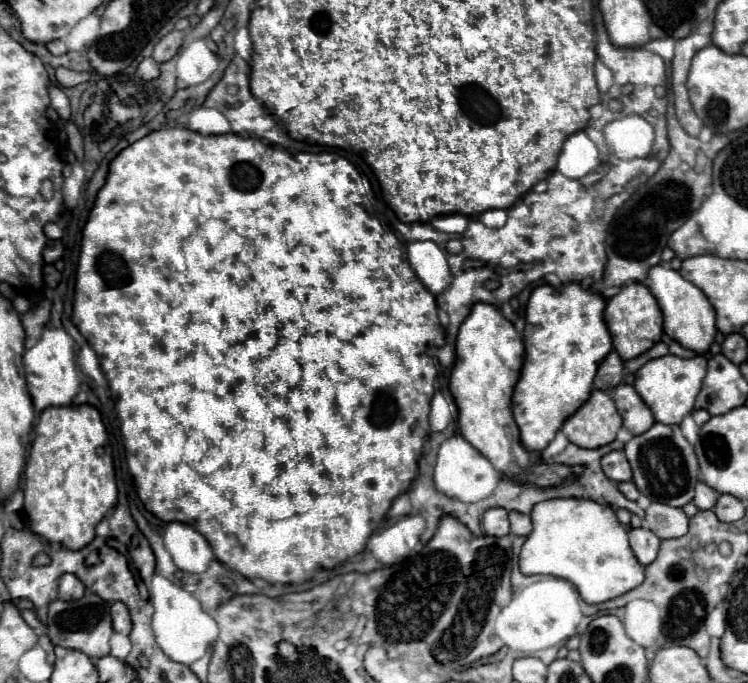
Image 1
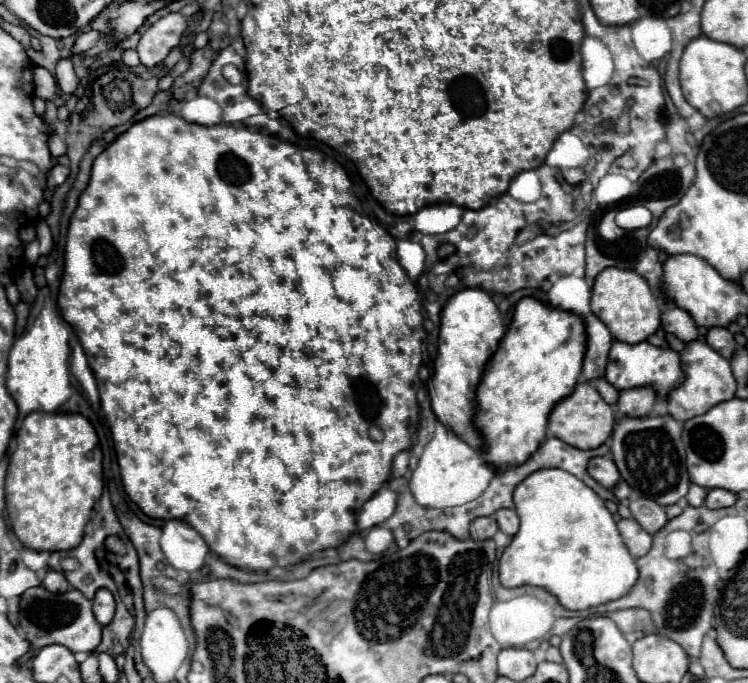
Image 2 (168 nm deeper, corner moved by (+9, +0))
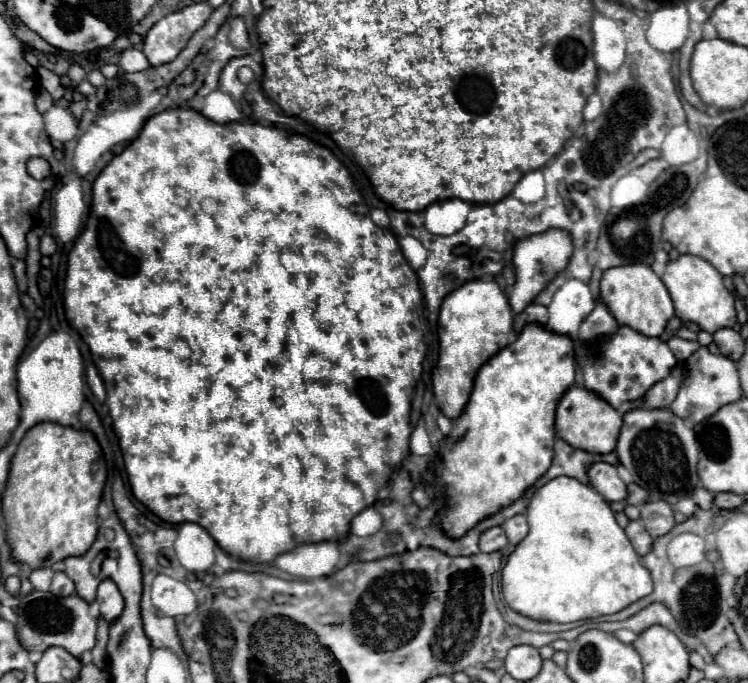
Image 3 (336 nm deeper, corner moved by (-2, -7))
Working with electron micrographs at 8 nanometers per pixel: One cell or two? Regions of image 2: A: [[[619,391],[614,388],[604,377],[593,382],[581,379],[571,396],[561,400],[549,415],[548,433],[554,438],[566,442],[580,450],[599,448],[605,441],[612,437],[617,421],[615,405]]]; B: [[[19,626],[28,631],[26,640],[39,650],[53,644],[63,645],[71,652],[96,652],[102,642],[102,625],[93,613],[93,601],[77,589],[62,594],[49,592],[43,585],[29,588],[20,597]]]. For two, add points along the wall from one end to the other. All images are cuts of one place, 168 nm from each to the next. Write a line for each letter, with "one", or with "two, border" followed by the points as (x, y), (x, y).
A: two, border (594, 384), (595, 389), (600, 395), (609, 404), (614, 406)
B: one

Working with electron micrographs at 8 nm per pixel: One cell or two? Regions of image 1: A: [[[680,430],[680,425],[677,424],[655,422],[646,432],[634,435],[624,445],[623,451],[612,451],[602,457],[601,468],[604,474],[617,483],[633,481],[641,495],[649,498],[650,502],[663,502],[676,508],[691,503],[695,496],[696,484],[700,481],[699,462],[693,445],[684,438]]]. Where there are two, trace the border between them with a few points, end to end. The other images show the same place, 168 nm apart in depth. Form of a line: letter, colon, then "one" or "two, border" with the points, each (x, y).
A: two, border (623, 451), (631, 470), (632, 480)

